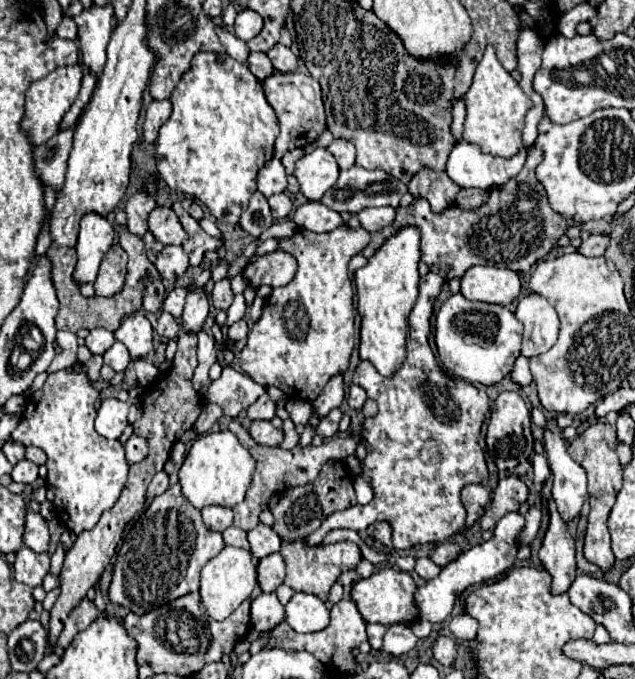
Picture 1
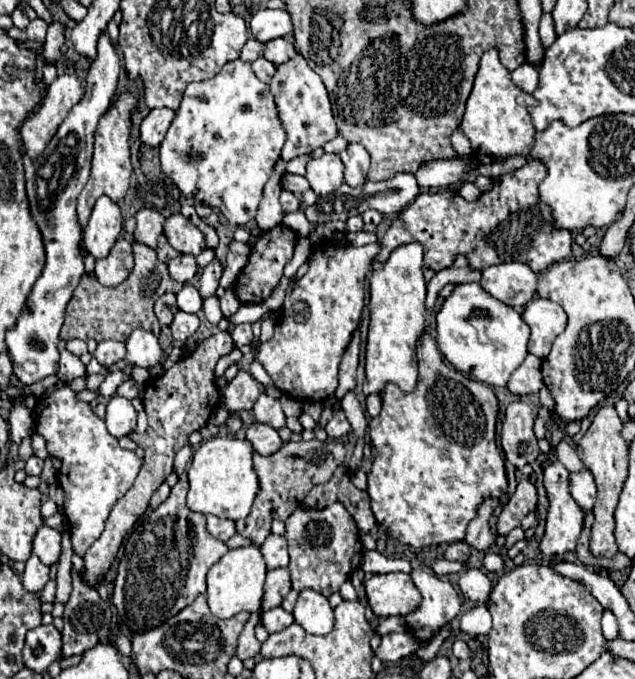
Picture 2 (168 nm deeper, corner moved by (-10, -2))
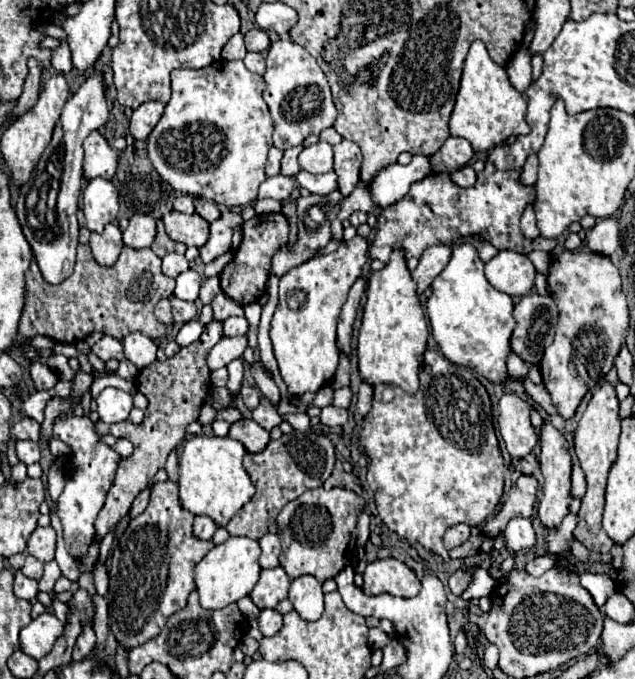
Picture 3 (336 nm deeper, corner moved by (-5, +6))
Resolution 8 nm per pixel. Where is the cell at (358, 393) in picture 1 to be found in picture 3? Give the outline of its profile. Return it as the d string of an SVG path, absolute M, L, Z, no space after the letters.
M394 250L390 256L390 262L380 270L372 272L368 278L368 290L366 290L366 306L362 316L362 326L358 334L358 372L360 378L372 386L376 384L394 384L400 386L404 392L414 394L418 390L418 372L422 366L422 358L426 352L426 340L428 340L428 322L424 316L424 310L420 306L420 300L416 296L416 286L410 276L410 270L406 268L406 258L402 258L402 250Z

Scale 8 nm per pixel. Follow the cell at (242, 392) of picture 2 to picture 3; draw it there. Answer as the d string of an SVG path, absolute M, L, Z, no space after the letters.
M242 386L240 396L242 396L242 400L244 400L244 404L246 404L248 410L254 410L258 406L258 402L260 402L258 390L256 388L250 388L250 386Z

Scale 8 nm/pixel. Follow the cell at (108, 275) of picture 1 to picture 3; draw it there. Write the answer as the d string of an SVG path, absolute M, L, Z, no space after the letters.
M106 224L102 232L90 232L90 248L98 264L112 266L124 248L122 232L116 224Z

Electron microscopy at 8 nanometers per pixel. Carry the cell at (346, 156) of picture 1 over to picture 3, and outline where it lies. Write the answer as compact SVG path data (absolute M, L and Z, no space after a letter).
M342 140L340 144L334 146L334 170L338 174L340 192L344 198L350 196L360 182L360 164L362 164L362 152L358 144Z

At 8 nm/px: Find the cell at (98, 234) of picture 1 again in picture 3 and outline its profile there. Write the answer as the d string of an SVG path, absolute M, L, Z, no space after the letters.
M92 178L82 194L82 210L86 216L86 228L92 232L116 220L118 192L110 180Z

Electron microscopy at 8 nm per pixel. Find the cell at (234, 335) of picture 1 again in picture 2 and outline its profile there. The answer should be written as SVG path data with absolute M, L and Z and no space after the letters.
M239 324L239 326L235 326L235 330L231 330L231 338L233 338L233 342L235 342L237 348L241 348L243 344L251 344L253 342L251 324Z

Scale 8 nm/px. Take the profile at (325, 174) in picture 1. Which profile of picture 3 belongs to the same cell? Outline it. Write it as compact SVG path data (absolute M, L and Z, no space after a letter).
M316 142L312 146L306 146L300 156L298 164L302 170L310 174L326 174L332 170L332 146L326 142Z

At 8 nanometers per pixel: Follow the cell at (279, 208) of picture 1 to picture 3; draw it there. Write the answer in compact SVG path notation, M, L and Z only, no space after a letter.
M276 174L276 176L268 176L262 184L260 184L260 192L258 198L274 198L274 200L288 200L290 192L294 190L294 182L288 176Z

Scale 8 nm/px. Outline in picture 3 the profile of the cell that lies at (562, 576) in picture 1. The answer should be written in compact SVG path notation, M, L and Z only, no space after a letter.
M548 420L542 422L540 426L540 446L542 446L542 454L540 454L540 470L544 474L544 498L540 502L538 508L538 518L542 522L542 526L546 528L556 528L560 526L562 518L566 516L566 508L570 504L568 492L570 492L570 472L572 472L572 456L568 450L568 440L562 432L558 432Z

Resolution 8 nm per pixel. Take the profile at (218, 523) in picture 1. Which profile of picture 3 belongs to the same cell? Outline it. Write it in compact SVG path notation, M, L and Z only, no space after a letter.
M196 516L194 518L194 526L192 526L192 532L194 532L194 536L196 538L200 538L200 540L210 540L212 538L212 534L216 532L216 524L214 524L214 520L212 518L206 518L206 516Z

